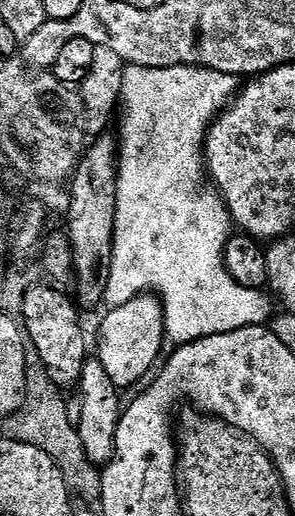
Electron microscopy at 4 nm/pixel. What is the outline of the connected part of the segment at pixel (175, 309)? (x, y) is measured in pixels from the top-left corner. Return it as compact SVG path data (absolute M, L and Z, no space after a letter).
M127 65L123 71L123 96L121 98L123 126L120 127L119 133L117 132L119 179L117 181L117 211L115 212L115 250L111 260L109 283L106 284L105 303L112 310L138 296L158 297L163 305L164 334L170 342L173 340L177 345L191 344L197 339L207 338L209 335L227 334L229 331L243 329L245 326L264 326L270 322L268 320L273 313L274 300L268 292L241 287L229 275L229 271L225 267L224 255L227 251L227 244L233 235L231 212L228 211L227 204L223 202L223 197L220 196L217 189L210 184L203 185L203 177L205 181L205 127L210 126L211 122L227 108L240 88L240 78L212 69L198 69L195 65L175 65L169 69L146 69L140 65Z

